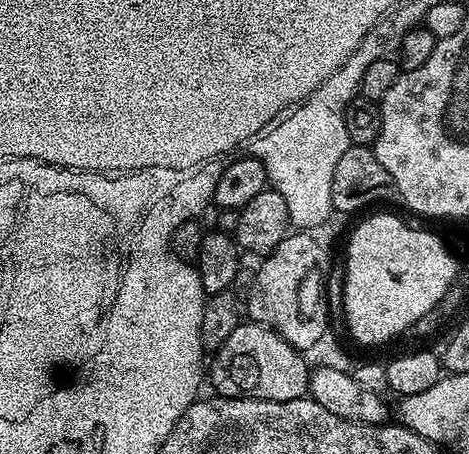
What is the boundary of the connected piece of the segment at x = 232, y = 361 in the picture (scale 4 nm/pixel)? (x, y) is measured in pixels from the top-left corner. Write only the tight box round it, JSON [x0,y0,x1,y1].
[208,321,311,402]

